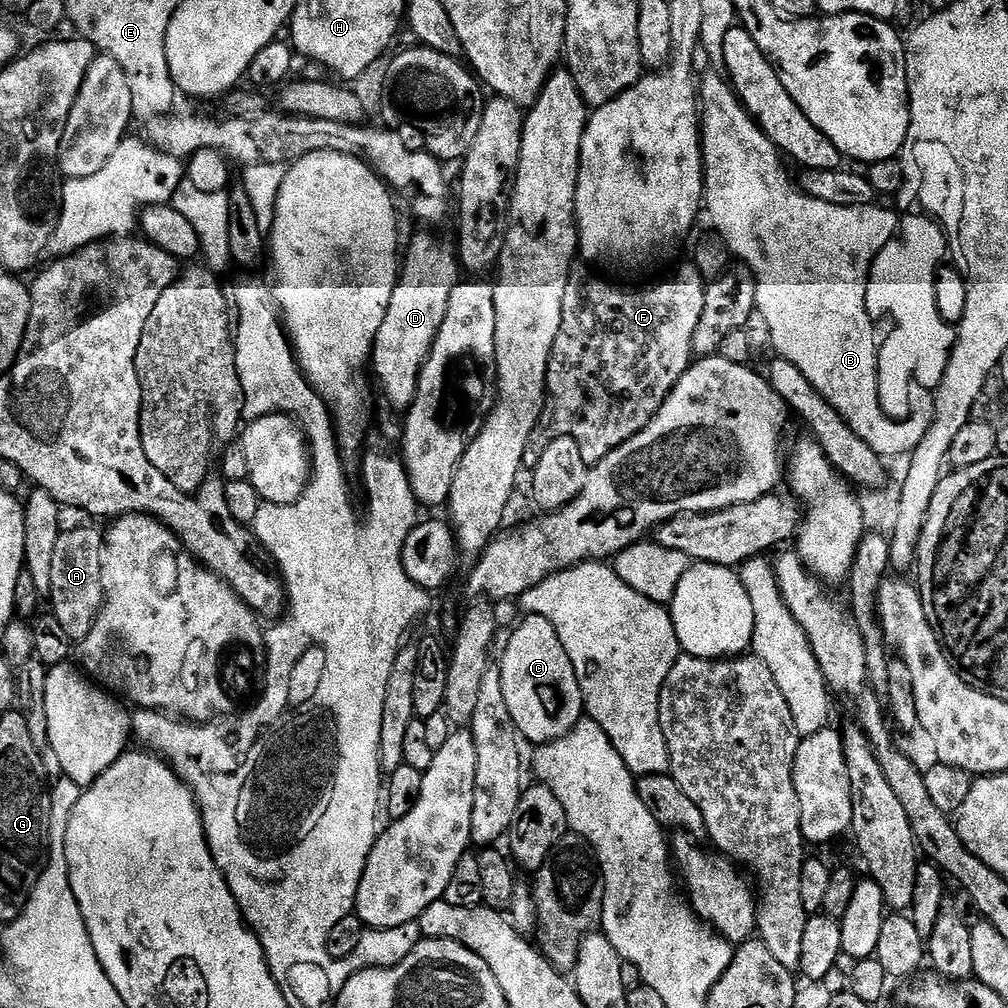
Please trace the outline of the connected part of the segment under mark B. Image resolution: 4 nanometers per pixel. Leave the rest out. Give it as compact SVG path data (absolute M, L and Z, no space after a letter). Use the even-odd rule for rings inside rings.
M709 70L699 77L698 111L702 117L706 216L708 212L717 228L713 229L727 244L729 253L735 259L737 256L740 259L737 261L743 262L756 277L756 312L768 327L768 336L776 347L775 355L786 362L794 362L794 366L806 374L806 382L830 402L870 450L882 458L907 457L918 442L922 442L926 429L924 424L920 424L920 428L908 428L908 424L880 424L872 332L868 332L868 316L864 316L868 270L876 254L897 235L897 213L892 208L893 213L872 204L838 206L805 196L788 177L781 153L740 103L731 83L721 73Z

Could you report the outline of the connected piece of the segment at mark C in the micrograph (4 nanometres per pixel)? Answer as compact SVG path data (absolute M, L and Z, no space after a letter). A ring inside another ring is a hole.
M525 615L524 621L512 632L508 645L504 648L504 657L498 661L502 674L502 694L506 694L506 706L510 706L510 718L514 722L517 733L532 746L549 744L574 730L574 726L585 715L584 695L578 686L578 674L574 674L574 666L570 662L570 654L566 654L566 646L562 646L562 638L558 638L558 630L546 618Z

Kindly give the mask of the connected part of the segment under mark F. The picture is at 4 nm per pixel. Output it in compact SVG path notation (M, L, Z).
M584 262L573 263L568 269L566 294L562 298L562 326L558 330L558 338L554 338L554 350L548 363L544 415L528 440L528 458L539 457L550 442L569 436L578 442L584 461L590 466L597 464L651 422L674 390L678 378L682 378L688 365L693 363L694 330L698 326L698 318L702 318L706 287L706 281L695 263L688 262L685 268L678 269L673 280L664 280L641 292L615 288L592 276L591 270Z

